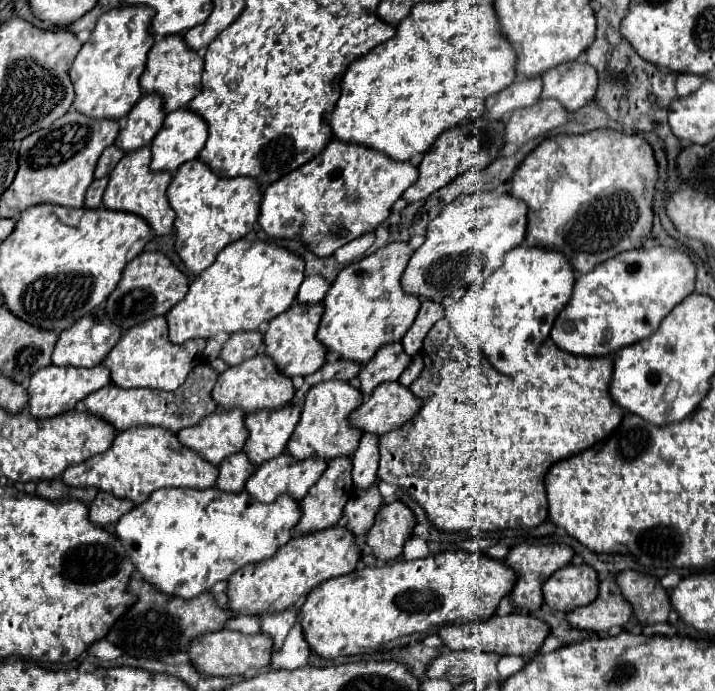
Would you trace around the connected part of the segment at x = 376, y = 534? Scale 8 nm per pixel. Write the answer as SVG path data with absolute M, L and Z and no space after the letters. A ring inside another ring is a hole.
M401 501L387 503L371 527L367 535L367 543L371 545L375 557L379 561L399 559L403 553L405 541L411 537L415 527L415 513Z

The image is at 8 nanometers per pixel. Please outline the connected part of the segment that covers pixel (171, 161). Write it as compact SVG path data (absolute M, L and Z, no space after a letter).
M187 107L167 115L161 131L151 141L151 169L175 171L185 161L197 159L207 141L207 123Z

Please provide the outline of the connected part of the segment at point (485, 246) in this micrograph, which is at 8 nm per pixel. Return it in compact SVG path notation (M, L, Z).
M477 191L461 195L441 209L427 227L427 241L413 253L405 275L403 289L417 297L441 301L457 287L469 287L477 277L489 277L501 267L505 253L521 245L527 227L527 205L509 193Z

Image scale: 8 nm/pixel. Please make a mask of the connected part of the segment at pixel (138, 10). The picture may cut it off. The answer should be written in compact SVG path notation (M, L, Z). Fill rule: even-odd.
M123 5L123 7L115 7L107 13L103 13L97 19L97 25L95 25L89 41L81 47L81 51L77 53L77 57L73 61L73 67L71 67L71 81L73 81L75 93L77 93L73 107L79 113L89 115L89 117L97 117L97 119L103 119L103 117L121 119L139 101L139 97L143 95L143 91L139 87L139 75L143 73L147 51L155 43L155 37L149 33L149 25L151 25L153 15L155 15L155 11L151 7Z

